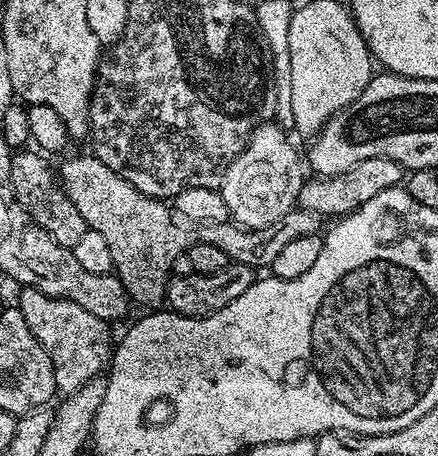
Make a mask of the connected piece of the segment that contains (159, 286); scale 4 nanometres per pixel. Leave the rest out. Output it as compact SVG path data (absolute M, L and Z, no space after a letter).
M76 155L58 167L60 186L74 201L82 221L90 231L99 233L110 248L112 270L122 281L129 300L140 309L156 309L161 306L173 267L178 257L194 243L218 245L229 261L241 263L253 269L271 268L274 257L290 241L297 237L310 237L321 230L321 220L311 211L293 209L282 213L278 221L262 229L248 230L239 223L206 223L188 226L178 221L173 208L165 200L152 199L146 193L134 189L130 181L118 177L114 169L102 165L95 155Z

